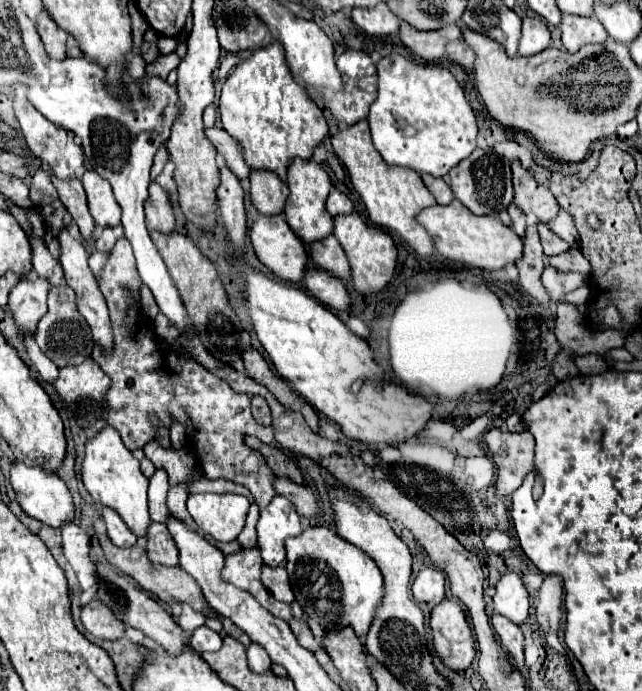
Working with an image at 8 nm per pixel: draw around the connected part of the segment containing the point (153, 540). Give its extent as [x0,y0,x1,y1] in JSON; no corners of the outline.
[146,522,178,566]

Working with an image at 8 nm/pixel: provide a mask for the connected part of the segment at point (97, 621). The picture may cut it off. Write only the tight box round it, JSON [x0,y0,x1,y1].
[80,598,126,640]

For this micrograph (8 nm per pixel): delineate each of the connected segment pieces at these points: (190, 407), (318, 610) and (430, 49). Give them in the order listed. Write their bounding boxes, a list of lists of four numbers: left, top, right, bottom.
[[92,236,276,508],[286,526,384,638],[400,22,462,62]]

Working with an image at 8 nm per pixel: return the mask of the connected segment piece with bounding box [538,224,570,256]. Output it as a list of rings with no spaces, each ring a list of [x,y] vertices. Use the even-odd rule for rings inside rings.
[[[540,224],[538,226],[538,232],[540,232],[540,240],[542,240],[542,248],[544,248],[544,254],[546,256],[554,256],[554,254],[562,254],[566,252],[570,246],[566,240],[558,238],[554,232],[550,232],[546,228],[546,224]]]

